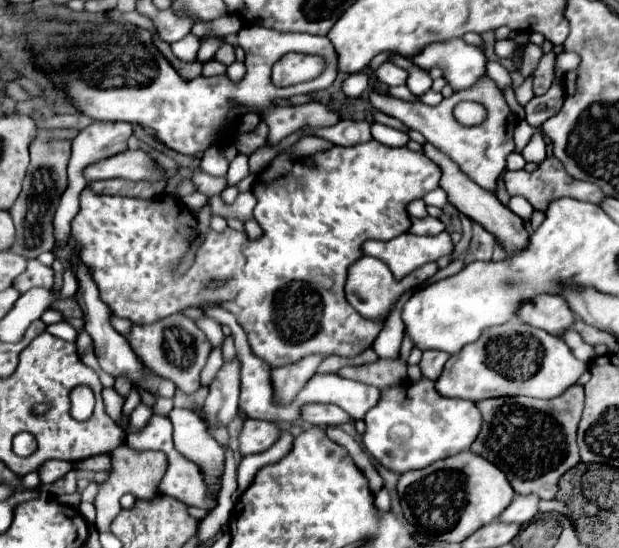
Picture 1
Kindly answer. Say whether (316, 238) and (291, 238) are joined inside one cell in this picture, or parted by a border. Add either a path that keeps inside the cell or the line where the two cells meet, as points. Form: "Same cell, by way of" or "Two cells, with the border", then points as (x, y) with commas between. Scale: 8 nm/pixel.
Same cell, by way of (302, 241)

